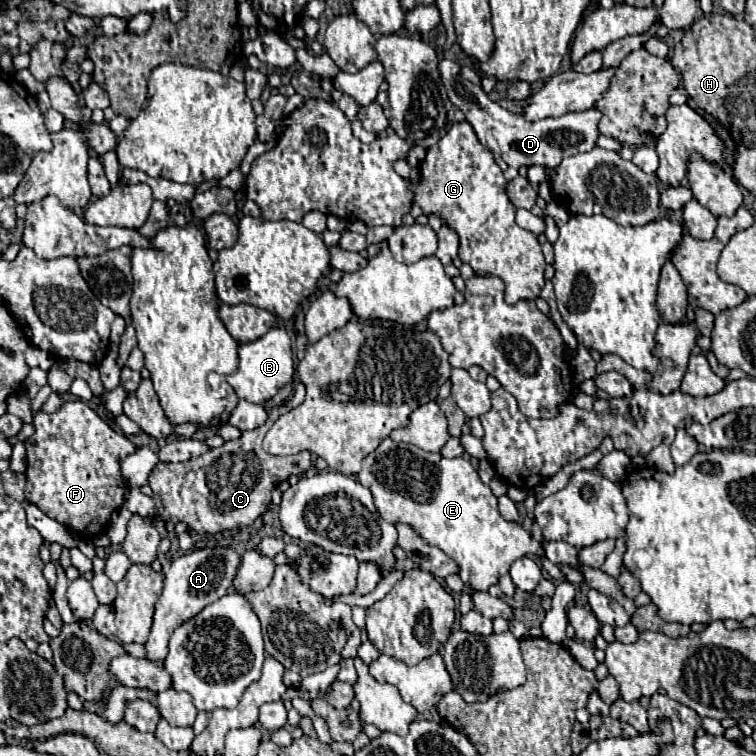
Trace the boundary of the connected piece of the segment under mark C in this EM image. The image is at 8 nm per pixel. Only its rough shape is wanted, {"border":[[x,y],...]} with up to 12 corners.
{"border":[[273,419],[149,475],[157,515],[201,535],[251,525],[311,467],[261,447]]}

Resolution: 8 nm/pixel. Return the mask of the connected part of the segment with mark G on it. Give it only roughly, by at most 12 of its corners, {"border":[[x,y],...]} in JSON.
{"border":[[467,121],[411,183],[459,233],[461,261],[537,299],[545,259]]}

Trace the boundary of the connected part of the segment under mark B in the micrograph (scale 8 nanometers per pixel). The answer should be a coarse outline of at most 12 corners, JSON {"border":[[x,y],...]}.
{"border":[[273,327],[239,347],[225,381],[263,403],[295,373],[291,339]]}

